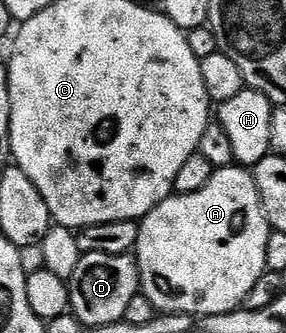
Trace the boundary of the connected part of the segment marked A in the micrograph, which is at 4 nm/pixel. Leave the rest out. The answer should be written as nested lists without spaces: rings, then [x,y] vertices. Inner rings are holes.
[[[240,165],[216,168],[211,181],[207,181],[207,185],[203,185],[203,189],[199,189],[199,193],[187,193],[186,195],[174,193],[169,198],[164,199],[158,207],[151,209],[151,213],[147,213],[144,219],[140,220],[139,237],[135,248],[135,258],[139,269],[139,277],[141,278],[140,294],[145,295],[147,301],[151,301],[151,305],[158,313],[167,315],[204,317],[206,315],[226,315],[229,311],[236,311],[242,306],[247,293],[251,293],[255,281],[259,281],[259,277],[264,275],[267,270],[267,237],[270,230],[267,217],[263,213],[259,189],[253,180],[252,170]]]

